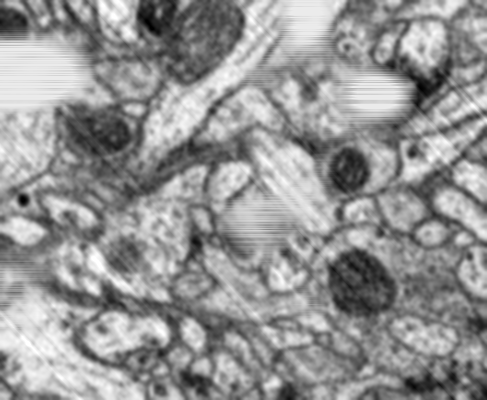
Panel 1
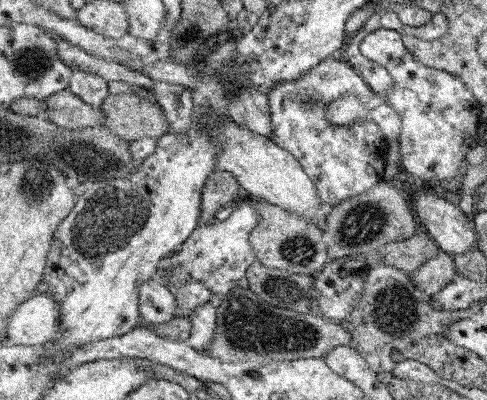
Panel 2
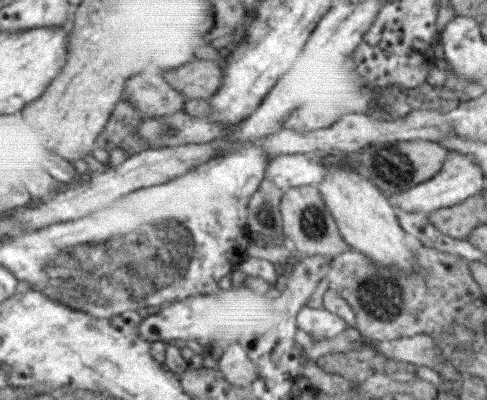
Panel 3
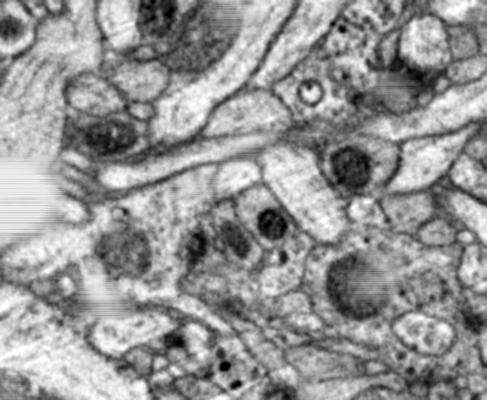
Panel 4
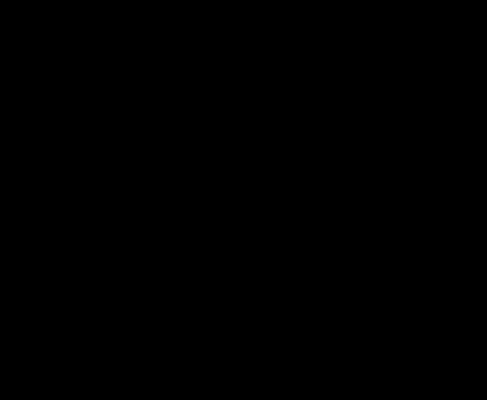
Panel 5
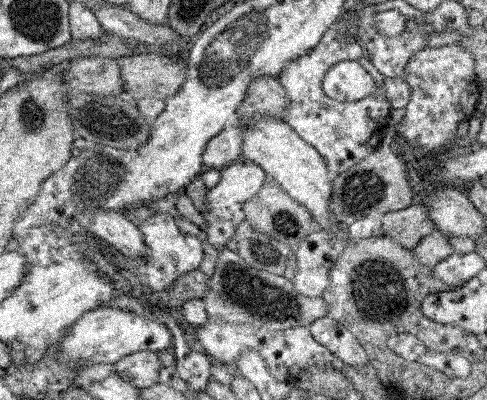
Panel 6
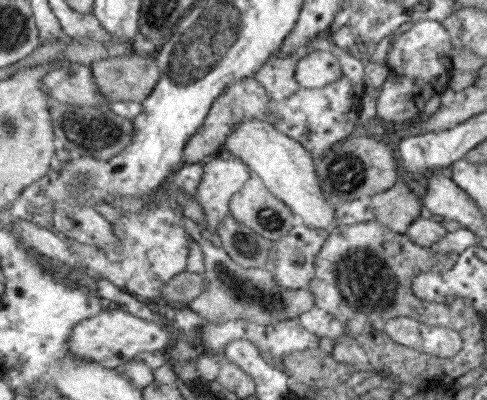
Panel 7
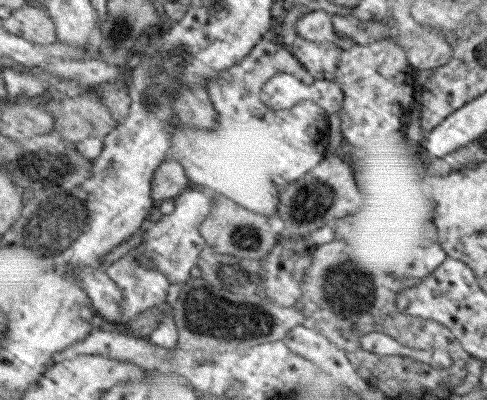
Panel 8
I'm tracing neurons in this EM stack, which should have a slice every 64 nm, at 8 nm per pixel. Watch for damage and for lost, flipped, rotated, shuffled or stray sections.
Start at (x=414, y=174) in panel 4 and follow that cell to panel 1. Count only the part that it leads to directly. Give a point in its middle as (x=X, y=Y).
(x=422, y=157)

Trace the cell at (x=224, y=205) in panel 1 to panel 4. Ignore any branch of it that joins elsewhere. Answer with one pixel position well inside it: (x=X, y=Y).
(x=238, y=176)

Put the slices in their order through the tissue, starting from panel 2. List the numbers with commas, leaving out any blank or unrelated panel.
2, 8, 6, 7, 1, 4, 3

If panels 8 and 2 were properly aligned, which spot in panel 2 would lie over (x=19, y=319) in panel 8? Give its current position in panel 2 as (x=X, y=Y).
(x=60, y=310)

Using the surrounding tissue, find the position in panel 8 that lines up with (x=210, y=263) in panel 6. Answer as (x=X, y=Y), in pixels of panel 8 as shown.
(x=175, y=291)

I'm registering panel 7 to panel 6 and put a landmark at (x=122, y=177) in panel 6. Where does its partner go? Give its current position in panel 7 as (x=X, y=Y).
(x=103, y=183)

